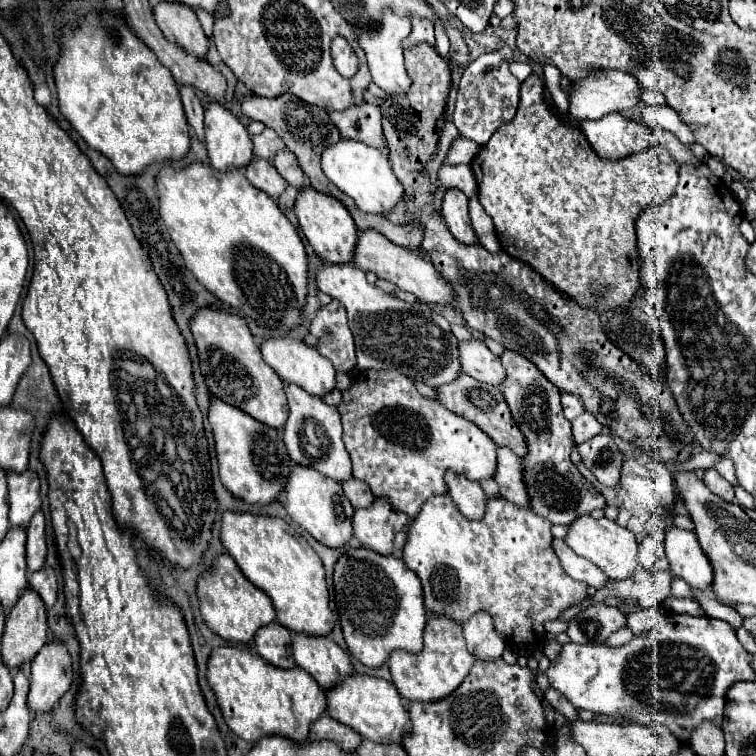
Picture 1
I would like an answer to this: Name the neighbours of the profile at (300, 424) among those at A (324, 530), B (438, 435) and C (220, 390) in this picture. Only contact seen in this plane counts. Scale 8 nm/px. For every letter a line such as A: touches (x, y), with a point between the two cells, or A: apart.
A: touches (318, 471)
B: touches (343, 441)
C: touches (287, 406)

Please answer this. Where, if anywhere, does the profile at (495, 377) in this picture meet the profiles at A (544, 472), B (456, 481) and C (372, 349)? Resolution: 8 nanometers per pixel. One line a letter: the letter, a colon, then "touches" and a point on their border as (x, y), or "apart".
A: touches (503, 369)
B: apart
C: touches (459, 357)

